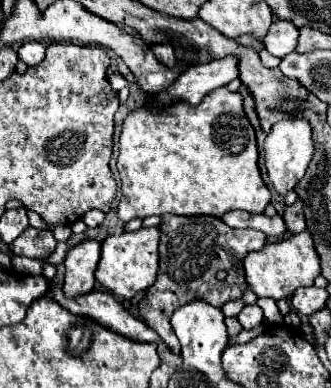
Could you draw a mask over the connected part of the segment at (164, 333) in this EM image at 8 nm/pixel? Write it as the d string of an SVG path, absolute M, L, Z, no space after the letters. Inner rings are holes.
M161 216L159 230L159 276L139 302L139 316L161 336L161 340L165 340L173 354L181 356L179 344L173 344L173 328L169 324L171 314L191 300L205 300L211 306L221 308L229 300L243 298L247 288L243 258L249 252L261 250L267 236L259 230L235 230L213 216ZM219 270L227 272L225 282L215 278Z

